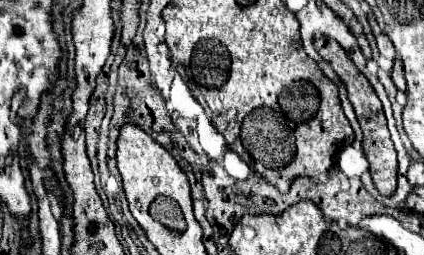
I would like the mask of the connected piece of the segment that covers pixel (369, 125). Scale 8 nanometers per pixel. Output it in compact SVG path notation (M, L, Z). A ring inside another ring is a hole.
M318 38L314 42L314 48L316 52L332 66L332 70L340 76L340 80L344 82L346 90L348 90L348 100L352 102L354 106L354 112L356 112L356 118L360 122L360 128L364 132L364 140L362 140L362 148L364 148L364 154L370 162L370 174L372 174L372 180L374 180L374 186L376 190L382 194L382 196L390 196L394 190L396 190L396 170L398 170L398 162L396 162L396 150L394 150L394 144L390 140L390 134L388 134L388 128L386 128L386 118L384 118L384 110L382 110L382 104L374 92L374 88L368 84L368 80L364 78L364 74L350 62L348 54L338 46L338 42L330 40L330 38Z

